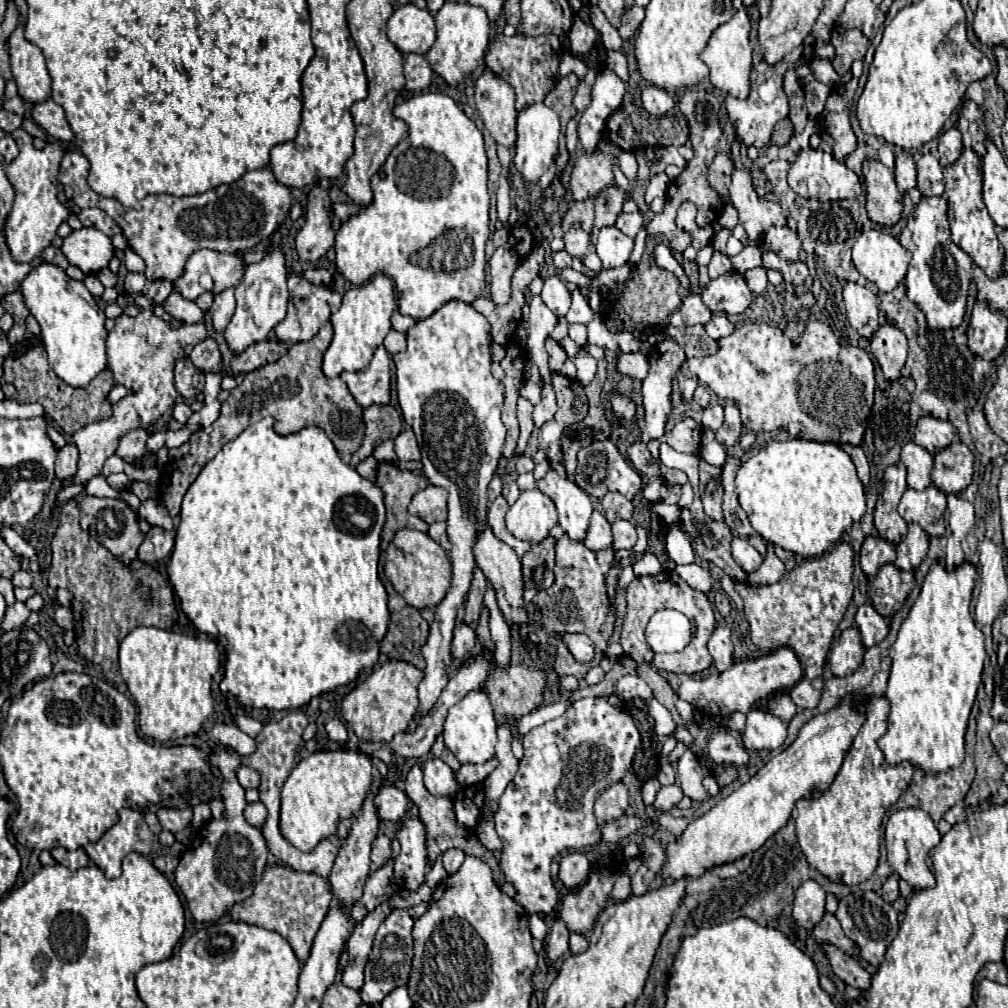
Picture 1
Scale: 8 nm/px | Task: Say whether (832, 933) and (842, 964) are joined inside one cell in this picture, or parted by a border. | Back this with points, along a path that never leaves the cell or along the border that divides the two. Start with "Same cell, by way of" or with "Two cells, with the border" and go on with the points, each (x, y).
Two cells, with the border (820, 944), (826, 942), (832, 943), (833, 945), (839, 947), (839, 949), (845, 951), (845, 953), (857, 957)

